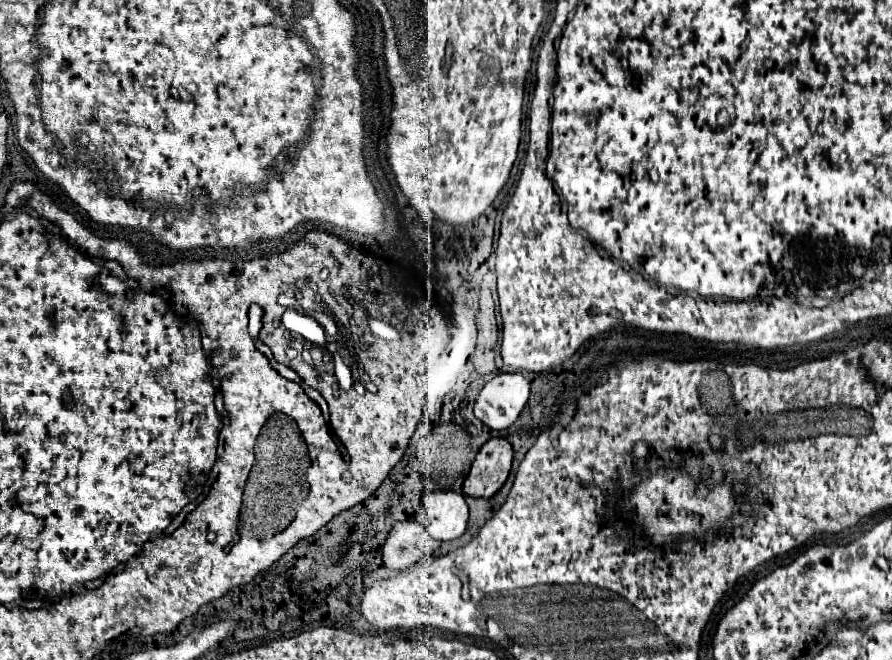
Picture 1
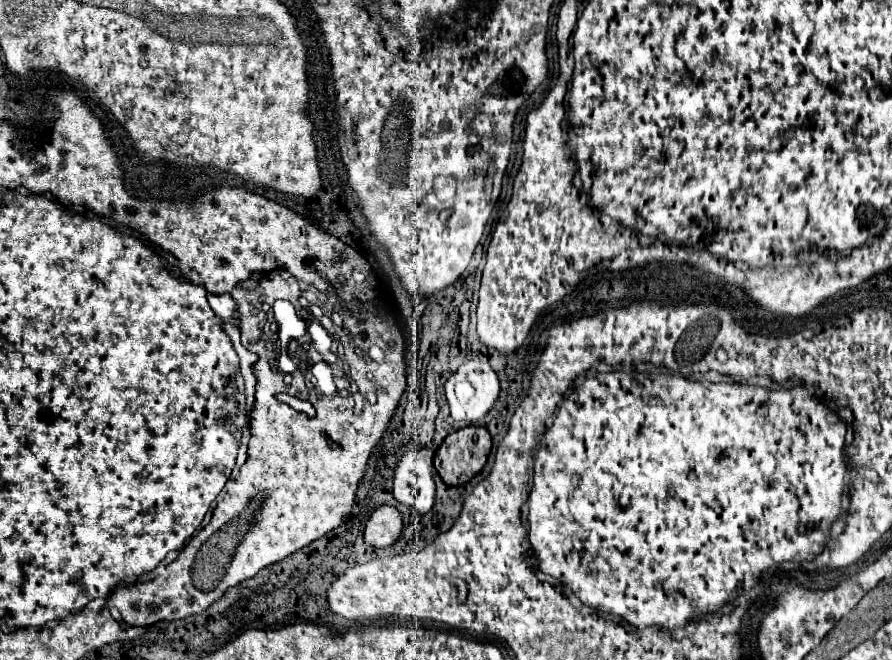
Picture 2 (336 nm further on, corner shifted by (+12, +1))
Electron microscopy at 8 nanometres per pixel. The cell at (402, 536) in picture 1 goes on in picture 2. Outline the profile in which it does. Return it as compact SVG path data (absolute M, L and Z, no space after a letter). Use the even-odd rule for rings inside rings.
M380 505L368 519L364 541L372 547L388 547L402 533L402 515L392 505Z

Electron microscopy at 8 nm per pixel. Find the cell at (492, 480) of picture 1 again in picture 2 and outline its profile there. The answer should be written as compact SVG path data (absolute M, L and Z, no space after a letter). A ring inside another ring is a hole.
M470 425L450 433L434 455L434 467L446 485L468 483L486 465L492 449L486 427Z

